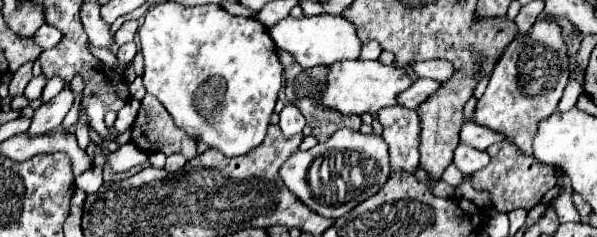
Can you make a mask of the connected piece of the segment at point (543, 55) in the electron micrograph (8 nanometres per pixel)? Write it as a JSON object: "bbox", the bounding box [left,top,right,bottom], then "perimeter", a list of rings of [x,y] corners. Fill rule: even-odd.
{"bbox":[470,20,570,156],"perimeter":[[[538,20],[528,34],[518,34],[500,56],[470,122],[502,134],[520,152],[530,156],[532,136],[536,134],[538,122],[548,118],[562,98],[568,82],[568,64],[570,58],[566,54],[566,44],[560,36],[558,24],[552,20]]]}

